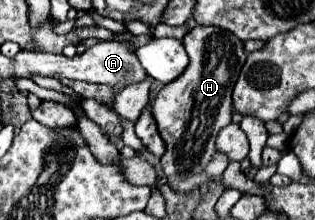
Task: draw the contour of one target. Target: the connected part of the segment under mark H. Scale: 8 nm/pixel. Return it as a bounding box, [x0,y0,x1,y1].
[152,25,244,193]

